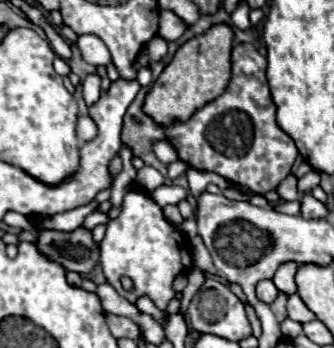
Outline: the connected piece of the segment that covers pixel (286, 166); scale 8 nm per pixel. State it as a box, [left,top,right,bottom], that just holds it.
[166,44,298,194]

